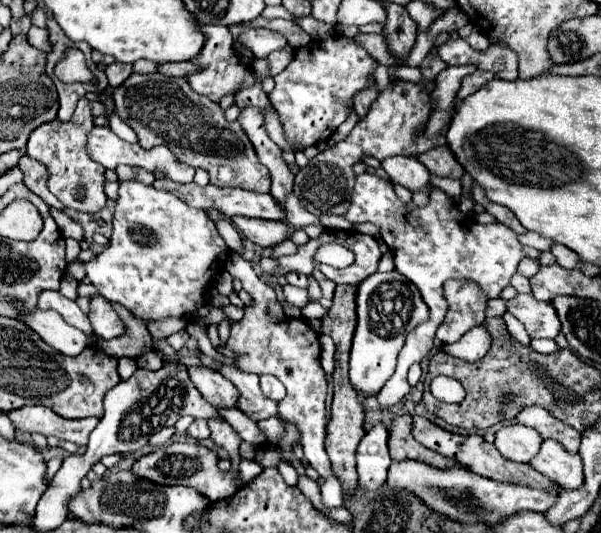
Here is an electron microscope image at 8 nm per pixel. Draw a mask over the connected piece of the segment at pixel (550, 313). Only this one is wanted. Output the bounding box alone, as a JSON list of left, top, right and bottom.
[506,295,560,339]

